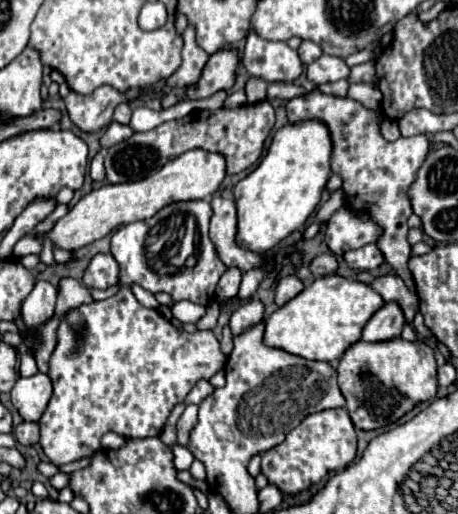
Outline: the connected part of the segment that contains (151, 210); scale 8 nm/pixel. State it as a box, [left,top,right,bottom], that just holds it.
[45,148,227,250]

